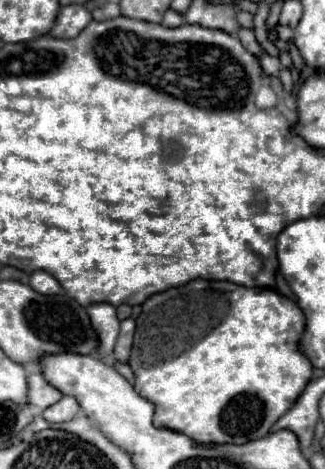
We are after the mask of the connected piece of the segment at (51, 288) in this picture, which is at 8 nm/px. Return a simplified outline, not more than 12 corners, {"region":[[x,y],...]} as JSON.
{"region":[[42,270],[30,276],[38,294],[58,294],[56,278]]}

